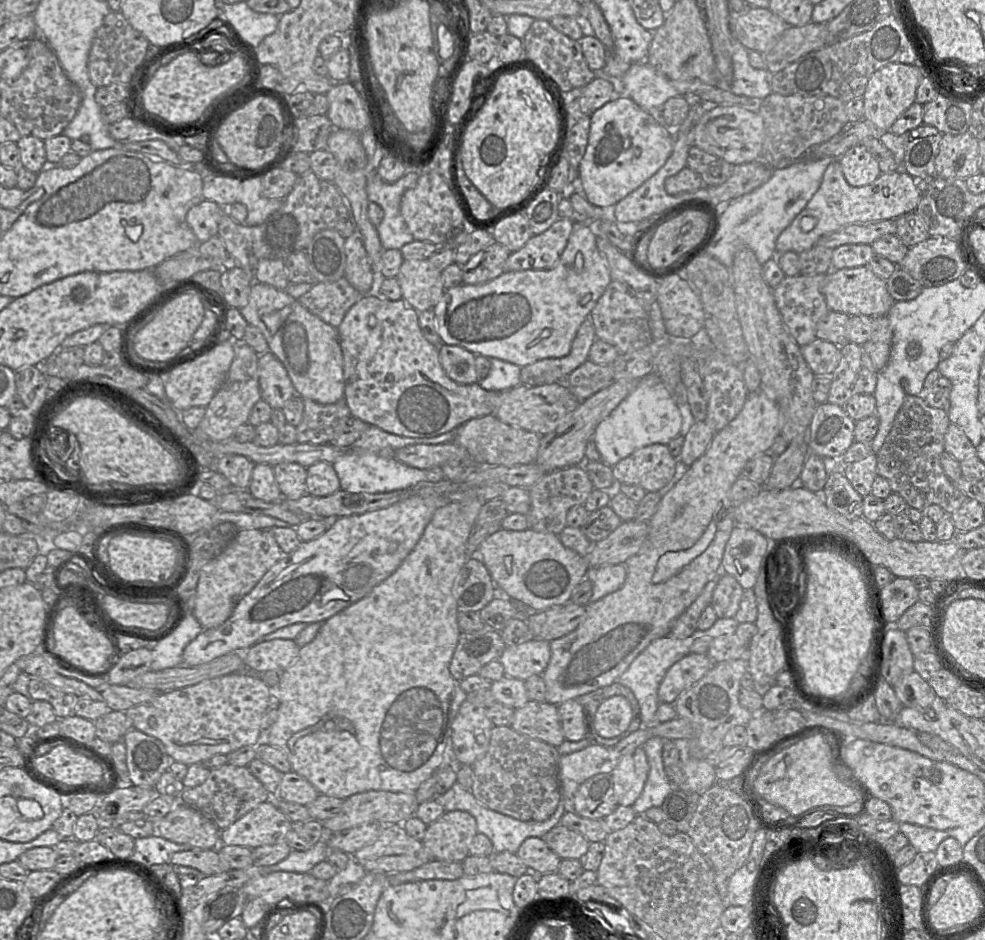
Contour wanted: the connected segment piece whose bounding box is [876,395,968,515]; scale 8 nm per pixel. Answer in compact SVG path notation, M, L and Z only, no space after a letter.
M907 395L889 434L876 453L877 475L888 480L892 492L899 494L906 501L908 507L923 511L929 505L935 504L940 506L947 515L951 515L967 501L967 496L955 487L944 473L940 463L941 454L945 451L944 434L949 425L950 420L945 410L930 407L920 396Z

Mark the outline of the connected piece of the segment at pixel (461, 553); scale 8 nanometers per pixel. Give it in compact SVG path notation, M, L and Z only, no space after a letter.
M470 499L452 501L437 508L419 541L400 566L366 596L324 621L316 637L300 649L297 659L281 673L280 682L274 691L280 699L278 717L264 734L263 741L282 750L291 764L292 771L308 780L319 794L347 799L354 794L367 791L415 793L424 781L442 767L445 746L451 742L452 722L468 696L461 689L460 682L449 672L449 664L461 632L457 623L454 583L468 558L466 543L475 528L475 520L482 504L478 499Z

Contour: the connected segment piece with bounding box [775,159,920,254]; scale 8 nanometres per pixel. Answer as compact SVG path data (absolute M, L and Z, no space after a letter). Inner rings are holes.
M833 159L825 169L817 191L777 237L775 254L787 251L799 254L812 248L821 236L850 224L896 219L905 213L915 211L919 201L920 191L915 186L915 179L902 169L881 173L872 183L854 187L846 182L838 159ZM805 216L817 220L814 228L808 232L803 232L799 228L799 223Z

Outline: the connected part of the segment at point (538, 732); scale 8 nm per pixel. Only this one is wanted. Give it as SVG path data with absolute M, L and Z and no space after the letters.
M528 701L514 710L510 727L523 736L554 747L565 741L557 706L547 701Z

